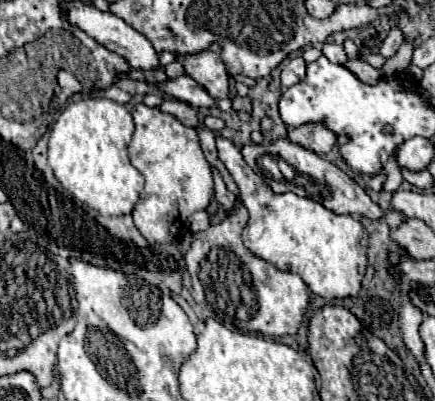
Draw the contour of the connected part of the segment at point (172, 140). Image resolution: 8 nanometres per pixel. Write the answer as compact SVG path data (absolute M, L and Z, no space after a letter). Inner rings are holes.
M143 102L133 108L133 120L135 120L135 134L129 144L129 158L131 164L143 174L145 188L133 208L133 222L137 230L147 236L151 242L171 242L177 238L179 230L183 228L185 220L197 212L209 206L215 190L213 190L213 174L211 168L201 152L199 136L195 128L183 126L175 116L161 112L159 108L149 108Z

